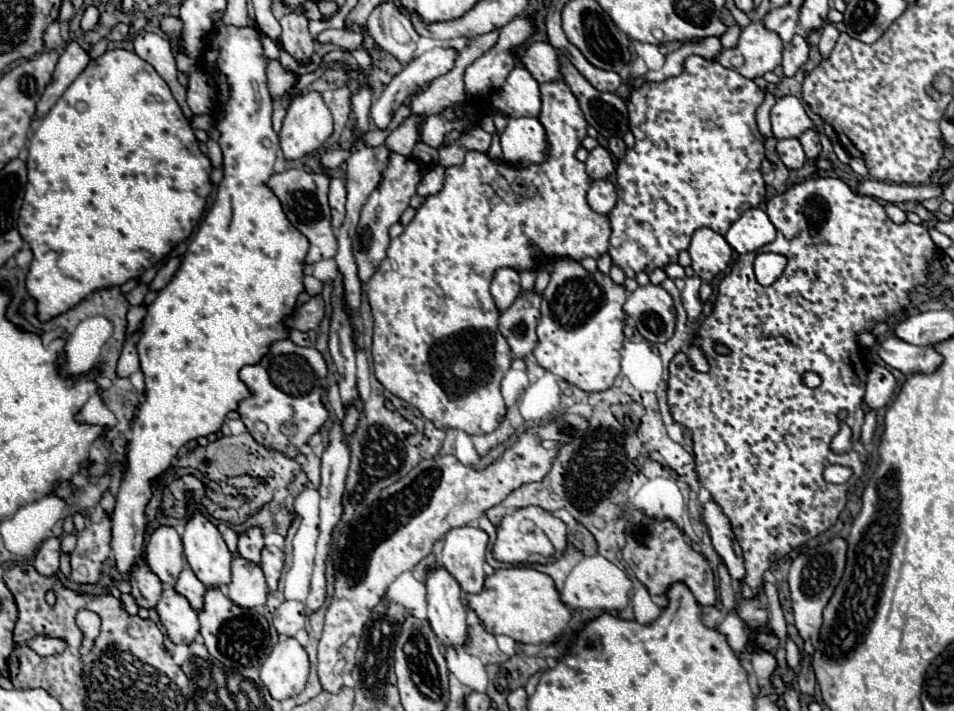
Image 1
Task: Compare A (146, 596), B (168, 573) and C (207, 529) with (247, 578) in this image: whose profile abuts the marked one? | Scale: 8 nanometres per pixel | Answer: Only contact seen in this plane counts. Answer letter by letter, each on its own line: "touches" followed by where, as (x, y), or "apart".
A: apart
B: apart
C: touches (230, 572)

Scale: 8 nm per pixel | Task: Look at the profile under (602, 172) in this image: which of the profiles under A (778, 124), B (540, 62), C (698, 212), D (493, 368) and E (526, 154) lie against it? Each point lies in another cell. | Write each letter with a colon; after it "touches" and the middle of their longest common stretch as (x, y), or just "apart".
A: apart
B: apart
C: touches (614, 168)
D: touches (587, 171)
E: apart

